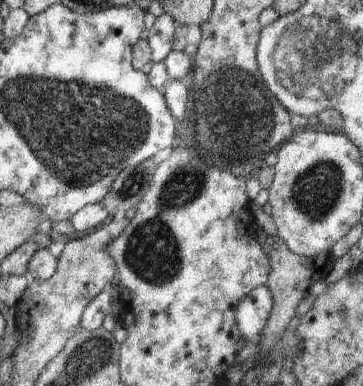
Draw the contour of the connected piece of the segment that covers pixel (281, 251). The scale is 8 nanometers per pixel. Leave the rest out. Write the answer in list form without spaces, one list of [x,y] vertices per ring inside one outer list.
[[[268,236],[260,245],[262,251],[268,257],[271,268],[265,286],[272,293],[273,309],[266,323],[260,345],[260,352],[269,352],[279,344],[279,339],[282,338],[290,321],[296,316],[298,305],[309,294],[309,289],[314,281],[324,278],[326,269],[321,260],[294,254],[286,247],[279,236]]]

